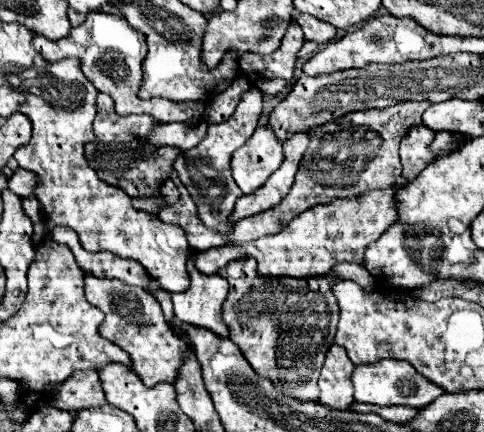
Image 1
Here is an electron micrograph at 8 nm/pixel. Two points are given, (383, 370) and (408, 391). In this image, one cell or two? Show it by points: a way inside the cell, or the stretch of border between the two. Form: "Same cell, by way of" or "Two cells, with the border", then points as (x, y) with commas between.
Same cell, by way of (401, 374)

